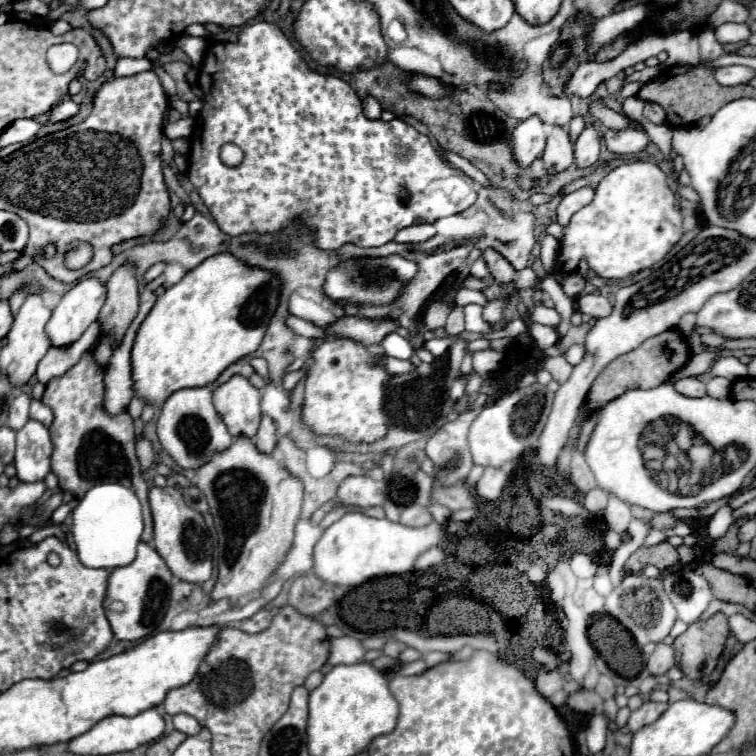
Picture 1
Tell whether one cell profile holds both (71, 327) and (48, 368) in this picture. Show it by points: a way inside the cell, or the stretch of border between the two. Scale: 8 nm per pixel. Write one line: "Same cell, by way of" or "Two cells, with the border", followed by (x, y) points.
Two cells, with the border (51, 347), (67, 348), (71, 346), (97, 321)

